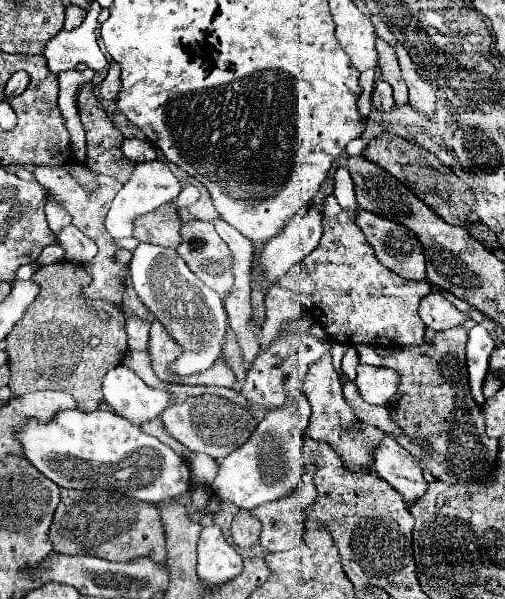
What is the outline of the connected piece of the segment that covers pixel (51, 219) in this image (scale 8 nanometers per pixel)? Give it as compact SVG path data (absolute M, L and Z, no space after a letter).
M52 200L46 202L46 218L48 218L48 226L50 226L50 230L54 234L60 234L62 228L66 228L72 222L70 214L64 208L60 208L56 202L52 202Z

